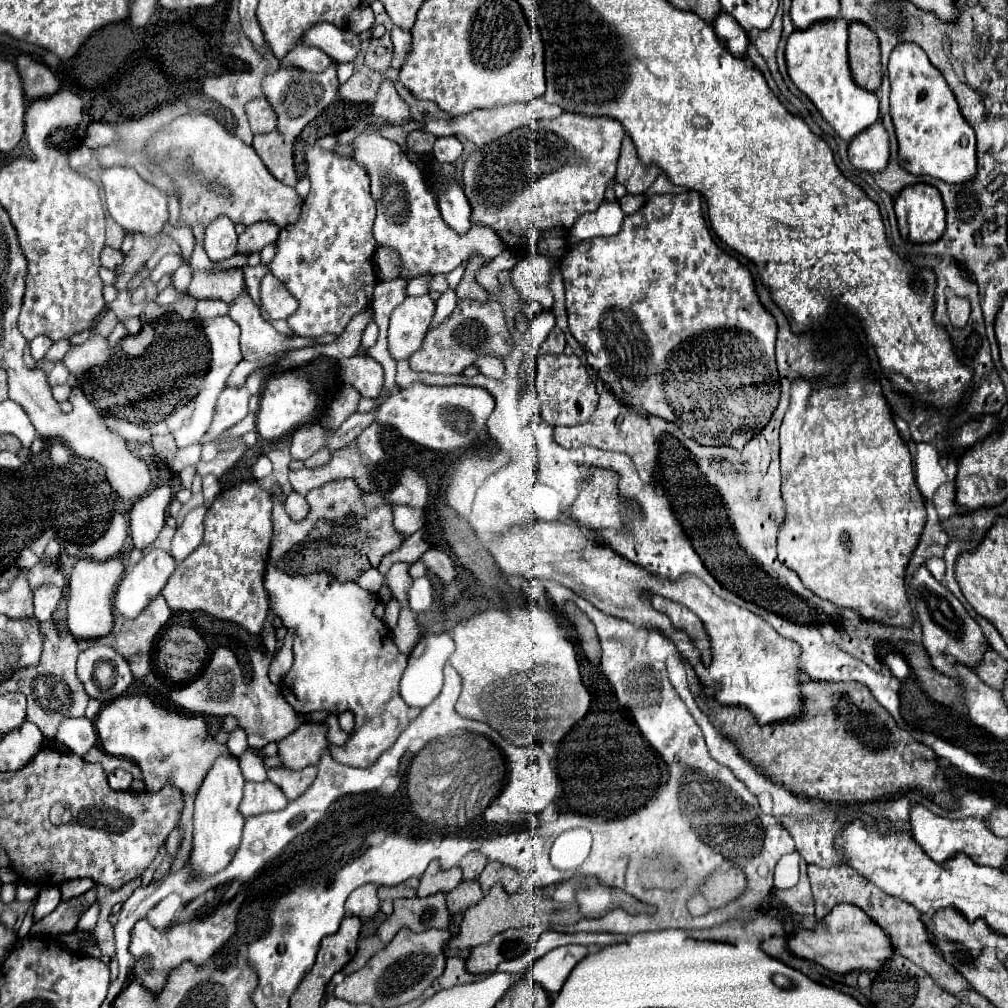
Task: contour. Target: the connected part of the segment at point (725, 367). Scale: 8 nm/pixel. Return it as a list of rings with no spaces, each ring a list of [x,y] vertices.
[[[683,192],[683,194],[655,194],[651,196],[643,208],[635,214],[627,214],[623,218],[623,226],[619,234],[603,238],[603,240],[583,240],[579,244],[569,244],[565,254],[561,256],[559,270],[563,274],[565,284],[565,302],[569,316],[569,330],[577,338],[577,342],[587,350],[587,362],[595,370],[595,374],[611,388],[611,392],[621,400],[629,402],[643,414],[661,416],[681,428],[681,432],[699,444],[709,446],[733,446],[741,450],[749,438],[753,438],[771,418],[777,402],[779,402],[779,374],[775,366],[775,336],[777,322],[771,312],[759,302],[755,292],[755,280],[747,266],[743,266],[735,256],[719,248],[707,228],[701,210],[701,194],[699,192]]]

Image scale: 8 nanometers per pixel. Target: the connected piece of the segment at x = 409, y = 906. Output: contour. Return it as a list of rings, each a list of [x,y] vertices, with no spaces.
[[[433,894],[427,898],[395,900],[393,914],[379,926],[379,938],[389,944],[399,928],[411,928],[413,932],[425,932],[431,928],[447,928],[449,912],[445,894]]]

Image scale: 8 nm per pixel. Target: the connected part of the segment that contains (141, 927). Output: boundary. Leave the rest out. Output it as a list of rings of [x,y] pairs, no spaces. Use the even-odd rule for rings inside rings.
[[[221,904],[215,912],[211,912],[203,920],[191,920],[187,924],[177,924],[167,930],[155,930],[149,920],[139,920],[131,934],[129,952],[135,956],[135,976],[149,992],[161,992],[167,976],[179,968],[183,962],[191,962],[195,966],[205,966],[217,950],[221,950],[237,932],[237,904]]]

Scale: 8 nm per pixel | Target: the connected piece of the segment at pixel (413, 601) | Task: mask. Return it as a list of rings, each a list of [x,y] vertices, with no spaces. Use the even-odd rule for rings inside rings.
[[[423,576],[423,578],[415,580],[411,584],[411,590],[409,590],[409,606],[411,606],[411,610],[425,612],[425,610],[429,610],[433,606],[433,602],[435,602],[435,590],[433,590],[431,578]]]

